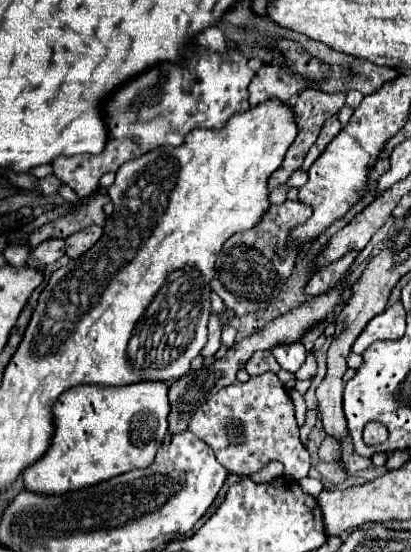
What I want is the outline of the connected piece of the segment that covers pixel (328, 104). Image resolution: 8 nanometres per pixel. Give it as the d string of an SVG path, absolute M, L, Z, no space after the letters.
M306 89L306 91L296 99L296 103L294 103L292 109L294 109L294 121L296 121L296 125L298 125L298 135L296 135L294 143L290 145L290 149L286 151L286 157L284 157L282 167L280 167L276 173L272 173L272 177L270 177L270 181L268 181L270 189L274 189L274 187L286 183L286 179L302 165L302 161L304 161L308 149L314 145L314 141L316 141L316 137L318 137L318 133L320 133L324 121L326 121L328 117L336 115L336 113L342 109L344 97L346 97L346 93L324 93L324 91L318 91L318 89Z

